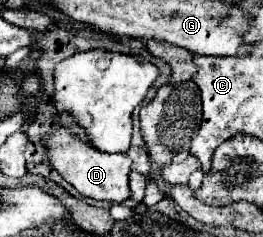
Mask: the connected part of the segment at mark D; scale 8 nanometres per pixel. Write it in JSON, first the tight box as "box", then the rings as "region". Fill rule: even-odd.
{"box":[42,128,132,204],"region":[[[58,128],[56,132],[44,136],[42,144],[46,148],[52,166],[68,184],[72,184],[80,192],[80,196],[94,198],[94,200],[108,200],[114,204],[122,204],[124,200],[130,198],[128,174],[130,174],[132,160],[128,158],[128,154],[96,152],[94,148],[90,148],[90,144],[78,140],[66,128]]]}

